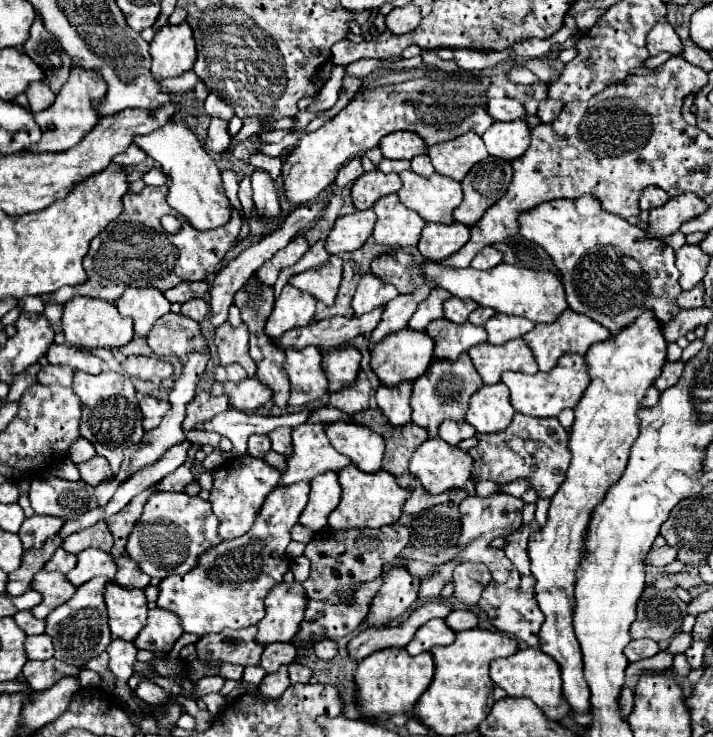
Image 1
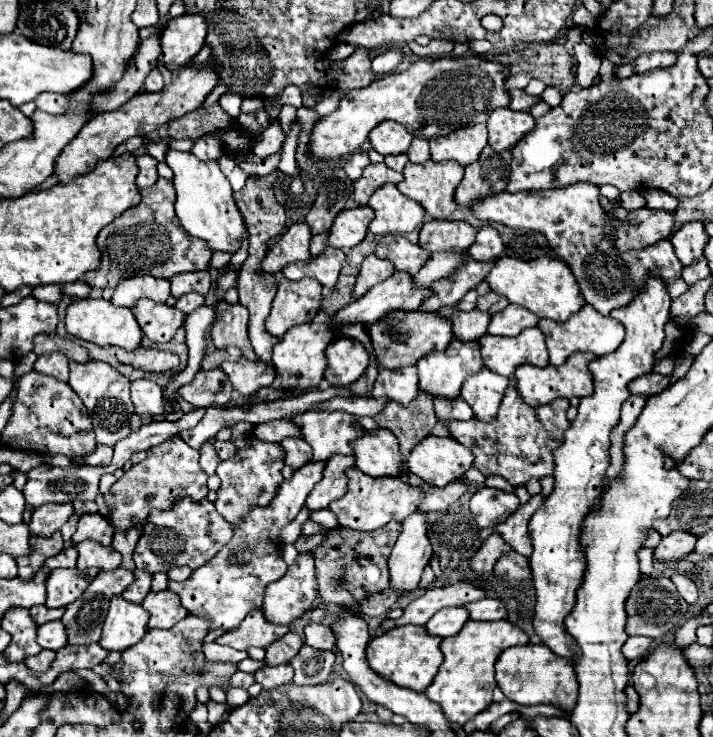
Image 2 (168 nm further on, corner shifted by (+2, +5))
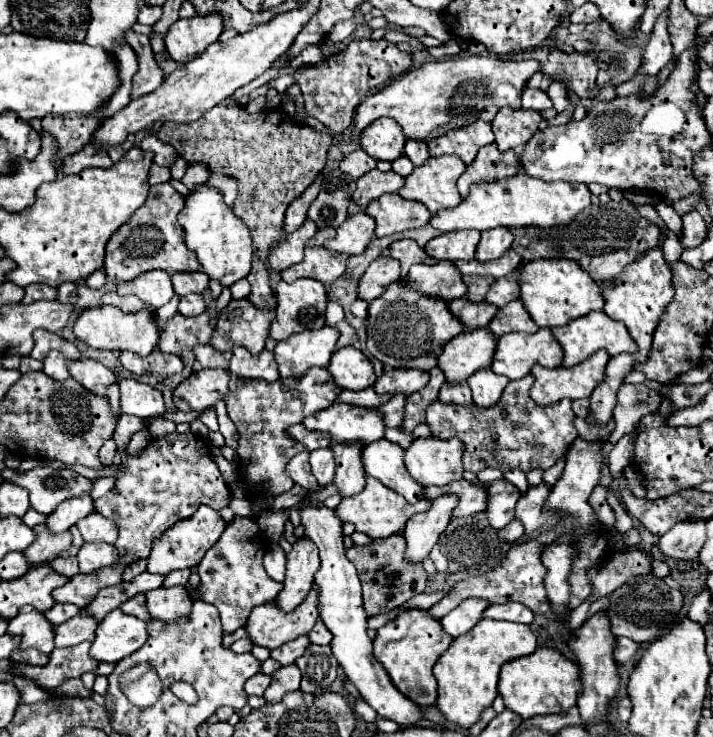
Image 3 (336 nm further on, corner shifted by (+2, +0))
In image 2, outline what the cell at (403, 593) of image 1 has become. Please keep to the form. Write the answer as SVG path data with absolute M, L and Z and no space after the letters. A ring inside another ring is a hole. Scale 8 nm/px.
M417 510L409 514L401 524L403 532L389 556L389 572L393 588L411 592L421 580L423 568L429 564L433 548L427 536L427 518L423 512Z

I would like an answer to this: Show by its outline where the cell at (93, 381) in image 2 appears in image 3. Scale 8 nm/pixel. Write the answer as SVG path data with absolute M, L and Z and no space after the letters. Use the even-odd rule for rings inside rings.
M79 359L79 361L69 361L67 365L71 377L89 389L89 393L107 397L113 413L119 413L119 389L117 389L117 377L111 369L101 365L99 361L93 359Z

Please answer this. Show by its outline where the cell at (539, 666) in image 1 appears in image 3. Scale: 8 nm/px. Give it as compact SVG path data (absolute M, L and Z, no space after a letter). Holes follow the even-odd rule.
M537 647L527 657L507 661L499 673L499 695L505 707L519 713L523 719L547 713L565 713L577 703L579 695L579 669L573 661L549 647Z

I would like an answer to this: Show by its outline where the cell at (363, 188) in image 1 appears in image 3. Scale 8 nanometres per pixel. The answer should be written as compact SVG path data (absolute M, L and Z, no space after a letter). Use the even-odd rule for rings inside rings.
M373 169L369 173L365 173L363 177L357 179L357 189L353 193L353 201L361 207L367 207L367 203L371 199L377 199L385 193L395 193L401 189L403 185L403 177L393 173L393 171L379 171L379 169Z

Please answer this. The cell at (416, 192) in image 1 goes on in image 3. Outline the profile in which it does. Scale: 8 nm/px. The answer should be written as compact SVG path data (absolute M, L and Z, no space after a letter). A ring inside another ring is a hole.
M443 155L443 157L431 157L423 167L415 167L411 175L405 177L405 185L397 191L403 199L421 201L431 215L437 215L441 209L453 209L461 203L459 191L457 191L457 179L465 171L465 163L459 157Z

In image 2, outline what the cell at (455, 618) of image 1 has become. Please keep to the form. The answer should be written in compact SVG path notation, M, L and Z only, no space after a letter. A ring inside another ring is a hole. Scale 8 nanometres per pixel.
M483 598L477 602L471 602L465 606L471 614L473 620L503 620L507 618L507 606L501 600L493 600L493 598Z

